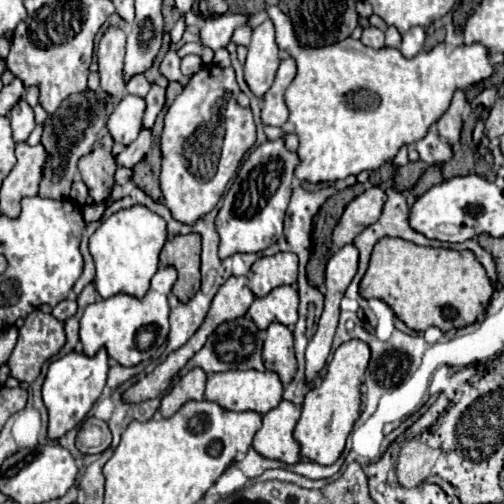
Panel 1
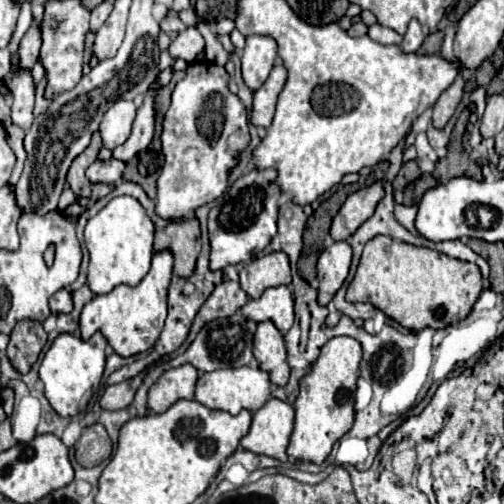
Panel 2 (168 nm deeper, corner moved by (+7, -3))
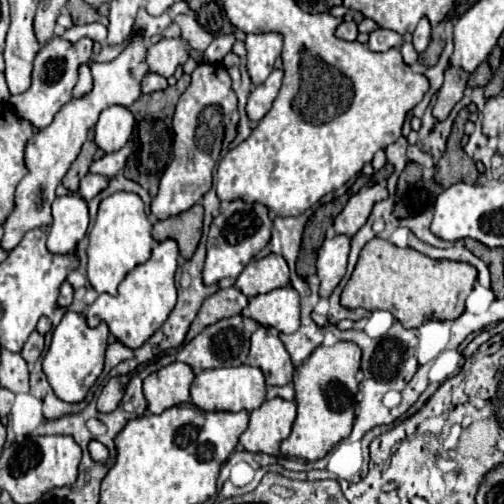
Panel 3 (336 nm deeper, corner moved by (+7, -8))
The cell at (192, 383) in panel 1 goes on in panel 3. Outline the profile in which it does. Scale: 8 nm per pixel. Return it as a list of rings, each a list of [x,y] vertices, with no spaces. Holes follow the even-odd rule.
[[[175,362],[143,380],[143,394],[147,398],[147,410],[161,414],[163,410],[185,404],[191,400],[189,390],[193,384],[193,370],[187,364]]]

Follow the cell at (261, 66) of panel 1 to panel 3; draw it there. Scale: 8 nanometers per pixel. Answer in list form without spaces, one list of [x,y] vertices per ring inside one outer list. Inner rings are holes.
[[[249,34],[245,40],[247,48],[247,72],[255,86],[263,84],[271,74],[275,60],[281,54],[281,34]]]

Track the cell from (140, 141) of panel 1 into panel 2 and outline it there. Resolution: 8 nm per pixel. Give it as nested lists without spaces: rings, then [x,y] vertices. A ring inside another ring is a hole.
[[[107,159],[107,161],[95,161],[89,171],[87,171],[87,179],[95,185],[95,183],[107,183],[107,185],[115,185],[121,181],[125,163],[117,161],[117,159]]]

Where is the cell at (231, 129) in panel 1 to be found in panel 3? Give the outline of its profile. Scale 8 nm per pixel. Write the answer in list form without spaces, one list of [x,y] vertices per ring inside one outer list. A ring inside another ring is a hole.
[[[199,64],[191,74],[189,88],[181,94],[177,110],[173,116],[173,160],[161,176],[159,192],[151,202],[151,214],[157,220],[169,216],[179,216],[189,210],[193,204],[199,204],[201,198],[211,190],[213,168],[219,160],[223,140],[229,134],[229,140],[235,140],[239,126],[237,96],[231,88],[231,78],[223,64]]]

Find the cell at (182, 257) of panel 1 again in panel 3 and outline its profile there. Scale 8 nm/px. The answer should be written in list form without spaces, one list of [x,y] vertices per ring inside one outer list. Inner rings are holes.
[[[195,204],[193,208],[189,208],[189,212],[183,212],[181,216],[159,220],[153,226],[153,238],[157,242],[169,240],[169,238],[175,240],[179,244],[181,258],[191,260],[201,240],[201,228],[203,228],[203,206]]]

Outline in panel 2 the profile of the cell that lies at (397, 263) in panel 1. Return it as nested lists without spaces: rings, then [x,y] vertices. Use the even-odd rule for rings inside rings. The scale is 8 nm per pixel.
[[[377,235],[365,245],[345,299],[351,303],[371,303],[403,327],[419,331],[425,327],[443,329],[465,319],[481,291],[483,281],[477,265],[451,259],[433,249],[415,247],[385,235]]]

